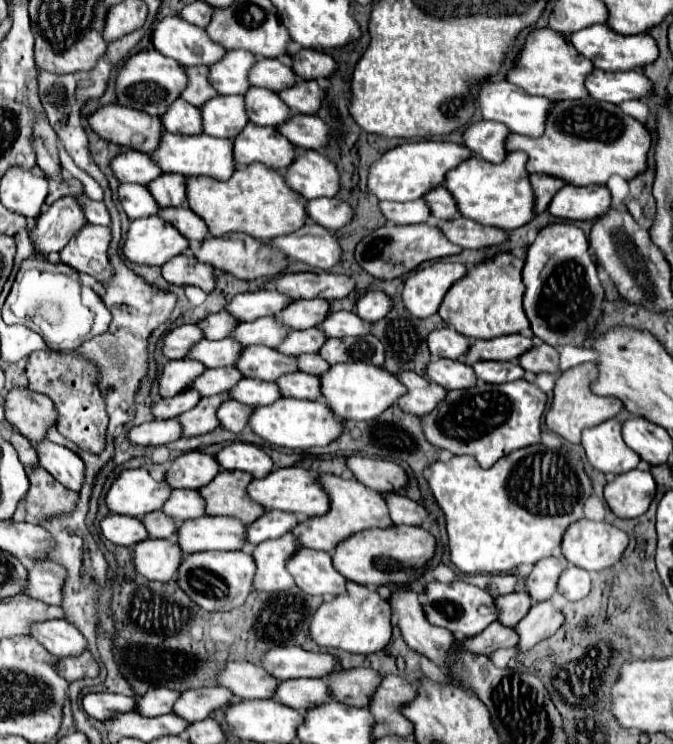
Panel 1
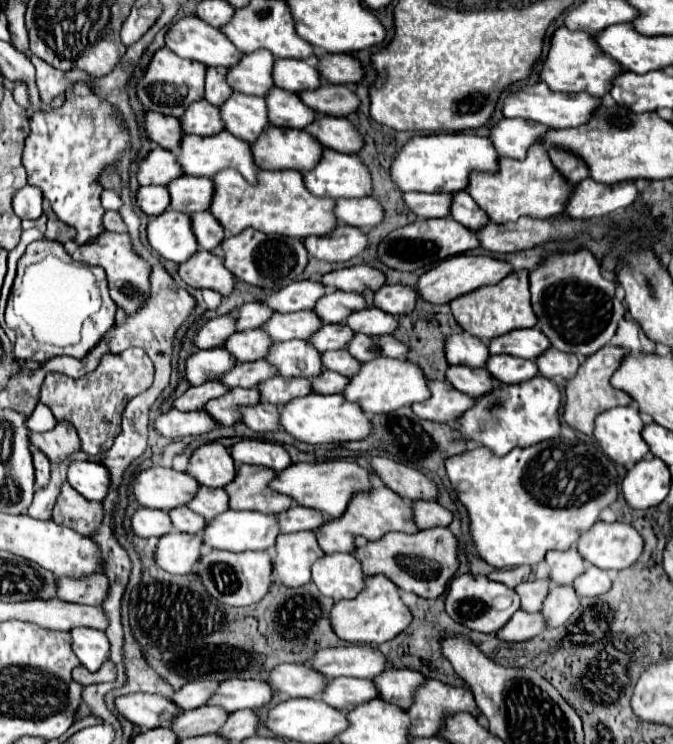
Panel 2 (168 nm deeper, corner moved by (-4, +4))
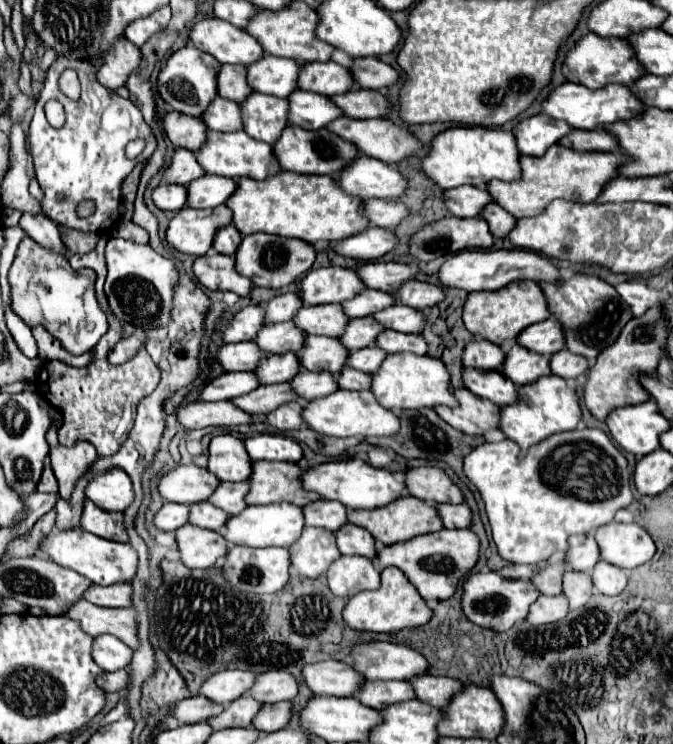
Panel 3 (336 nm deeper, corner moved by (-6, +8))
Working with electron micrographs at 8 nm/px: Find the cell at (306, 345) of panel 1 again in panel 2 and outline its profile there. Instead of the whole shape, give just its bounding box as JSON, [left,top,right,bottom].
[310,324,354,350]

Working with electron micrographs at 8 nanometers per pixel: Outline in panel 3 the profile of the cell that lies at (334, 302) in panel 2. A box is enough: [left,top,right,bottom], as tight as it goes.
[342,288,394,318]

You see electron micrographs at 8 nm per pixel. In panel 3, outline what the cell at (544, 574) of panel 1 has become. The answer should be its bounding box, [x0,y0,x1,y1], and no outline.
[566,534,600,572]

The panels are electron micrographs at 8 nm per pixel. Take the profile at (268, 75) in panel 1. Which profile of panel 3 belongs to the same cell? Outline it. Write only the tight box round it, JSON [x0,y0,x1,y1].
[298,62,354,96]

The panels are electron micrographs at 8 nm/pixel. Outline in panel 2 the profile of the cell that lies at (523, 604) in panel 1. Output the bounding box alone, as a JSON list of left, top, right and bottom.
[516,578,550,612]

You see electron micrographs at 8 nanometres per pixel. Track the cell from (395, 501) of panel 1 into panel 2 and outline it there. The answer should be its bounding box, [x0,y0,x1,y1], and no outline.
[414,502,452,528]

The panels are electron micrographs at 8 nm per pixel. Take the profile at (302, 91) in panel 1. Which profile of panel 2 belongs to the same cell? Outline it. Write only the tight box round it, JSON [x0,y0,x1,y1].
[298,84,360,116]

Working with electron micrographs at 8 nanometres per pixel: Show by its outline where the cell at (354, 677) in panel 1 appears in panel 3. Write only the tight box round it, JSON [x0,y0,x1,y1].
[408,674,462,706]

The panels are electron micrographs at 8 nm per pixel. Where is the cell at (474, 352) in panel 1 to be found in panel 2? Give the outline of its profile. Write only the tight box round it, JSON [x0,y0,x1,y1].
[488,328,550,360]

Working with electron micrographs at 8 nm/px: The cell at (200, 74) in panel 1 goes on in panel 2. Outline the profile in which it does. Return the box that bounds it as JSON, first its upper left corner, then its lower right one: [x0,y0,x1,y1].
[206,68,234,106]

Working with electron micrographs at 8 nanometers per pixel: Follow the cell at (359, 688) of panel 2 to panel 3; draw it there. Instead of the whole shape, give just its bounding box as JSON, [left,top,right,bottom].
[354,682,412,710]

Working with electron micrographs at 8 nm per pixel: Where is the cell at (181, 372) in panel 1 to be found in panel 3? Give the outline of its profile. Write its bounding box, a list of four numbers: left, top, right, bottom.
[214,342,264,372]

